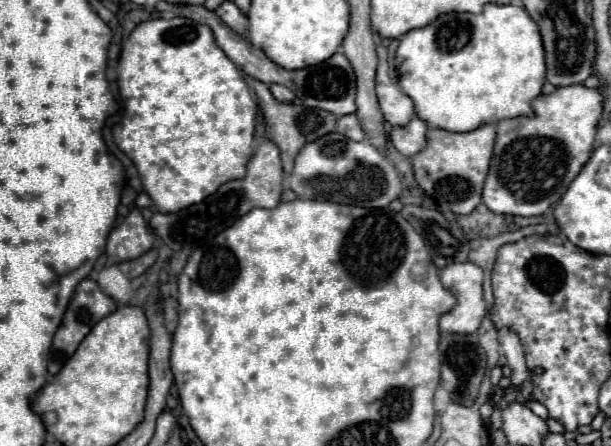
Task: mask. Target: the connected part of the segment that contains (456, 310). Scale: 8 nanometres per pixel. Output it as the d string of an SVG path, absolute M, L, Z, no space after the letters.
M472 262L450 264L450 266L440 270L440 280L450 292L454 292L454 296L458 300L456 306L440 318L440 330L446 334L474 334L478 330L482 318L488 312L488 306L486 306L484 296L482 296L482 268L478 268Z

